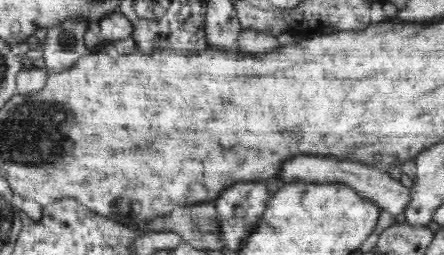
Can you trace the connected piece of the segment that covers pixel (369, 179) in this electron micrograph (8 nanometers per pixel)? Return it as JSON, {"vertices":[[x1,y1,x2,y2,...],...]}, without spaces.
{"vertices":[[298,155,294,159,288,159,280,169,280,181,346,182,347,185,354,186,360,194,374,198,380,210,386,210,395,216,406,209,411,194,411,188,405,187,400,180,394,180,387,173,372,169,372,166,362,165,360,162,342,161,336,157,320,157,320,155]]}

